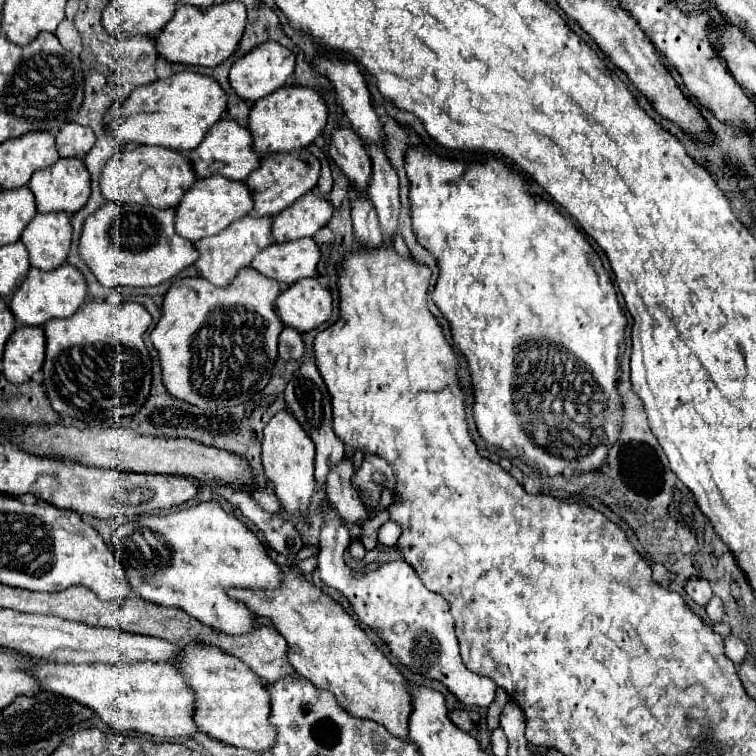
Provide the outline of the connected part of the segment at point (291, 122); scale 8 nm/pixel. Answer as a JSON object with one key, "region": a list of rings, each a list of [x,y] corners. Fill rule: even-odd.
{"region":[[[284,86],[274,94],[260,98],[252,104],[248,130],[254,138],[254,150],[258,154],[274,154],[286,150],[298,150],[314,142],[328,122],[328,108],[322,94],[310,86]]]}

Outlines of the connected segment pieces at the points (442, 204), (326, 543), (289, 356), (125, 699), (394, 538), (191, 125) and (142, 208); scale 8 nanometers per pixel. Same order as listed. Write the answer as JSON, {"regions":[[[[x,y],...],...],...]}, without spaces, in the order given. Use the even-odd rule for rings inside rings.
{"regions":[[[[412,148],[406,154],[406,174],[410,180],[410,204],[412,204],[412,218],[414,218],[414,232],[418,242],[436,258],[438,262],[438,282],[432,292],[432,300],[444,314],[450,324],[452,338],[460,352],[468,360],[468,368],[472,372],[474,384],[474,418],[478,424],[478,432],[482,440],[500,450],[512,462],[520,460],[526,464],[534,474],[554,478],[566,470],[574,474],[596,472],[608,462],[610,448],[618,442],[620,426],[622,426],[622,398],[618,394],[618,358],[620,358],[620,344],[624,340],[626,330],[626,316],[620,310],[616,300],[616,292],[608,272],[602,266],[600,256],[582,236],[582,232],[574,226],[570,218],[564,218],[552,202],[536,198],[526,180],[512,172],[498,160],[490,160],[484,164],[470,164],[462,160],[446,160],[436,154],[428,154],[422,148]]],[[[326,500],[320,502],[318,510],[322,518],[318,554],[320,578],[350,600],[360,620],[378,632],[378,636],[388,644],[392,654],[404,666],[408,666],[412,672],[440,680],[464,706],[488,708],[494,700],[496,682],[486,676],[474,674],[464,666],[460,658],[460,644],[454,634],[454,620],[450,618],[446,600],[440,594],[430,592],[418,578],[416,570],[404,560],[382,564],[382,568],[370,570],[370,574],[366,574],[364,578],[352,580],[352,570],[344,562],[346,538],[350,538],[350,532],[340,522],[338,512],[330,504],[326,504]]],[[[284,328],[280,338],[278,338],[278,352],[284,362],[290,360],[302,360],[306,354],[306,344],[302,340],[302,334],[294,328]]],[[[38,662],[32,666],[34,678],[42,690],[64,694],[74,702],[94,710],[108,726],[116,730],[136,730],[152,736],[188,738],[198,728],[192,720],[192,694],[182,676],[172,666],[154,662],[120,662],[120,664],[56,664]]],[[[386,522],[386,524],[380,528],[380,532],[378,532],[378,540],[380,540],[380,544],[384,544],[384,546],[394,546],[394,544],[398,542],[400,532],[402,532],[402,530],[398,528],[398,524]]],[[[184,70],[170,78],[140,86],[126,102],[118,102],[110,110],[106,122],[114,138],[126,144],[154,144],[184,152],[200,146],[210,128],[226,112],[226,104],[228,96],[212,76]]],[[[108,202],[102,208],[98,208],[94,214],[90,214],[84,222],[80,246],[78,252],[82,260],[90,266],[94,276],[102,286],[118,288],[118,286],[158,286],[170,278],[174,278],[180,270],[194,264],[200,258],[200,252],[194,248],[194,244],[174,230],[176,210],[174,208],[154,208],[148,204],[118,204]]]]}

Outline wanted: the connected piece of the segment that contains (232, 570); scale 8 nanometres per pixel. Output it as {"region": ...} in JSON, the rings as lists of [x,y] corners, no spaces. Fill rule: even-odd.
{"region":[[[200,502],[190,508],[142,516],[136,522],[120,526],[114,534],[116,542],[116,560],[122,564],[130,588],[144,600],[160,606],[176,606],[200,620],[202,624],[220,630],[224,634],[248,634],[250,630],[260,628],[260,618],[250,612],[242,602],[232,600],[226,592],[230,588],[242,590],[278,590],[282,586],[282,570],[268,556],[266,546],[258,536],[248,530],[238,518],[226,514],[218,502]]]}

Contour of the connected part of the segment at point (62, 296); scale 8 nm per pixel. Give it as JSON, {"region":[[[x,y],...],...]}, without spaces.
{"region":[[[62,264],[54,270],[38,270],[32,268],[22,286],[12,294],[10,298],[10,310],[14,310],[14,316],[18,322],[28,324],[28,326],[44,326],[50,318],[70,318],[76,314],[76,310],[84,304],[88,296],[88,284],[84,274],[70,266]]]}

